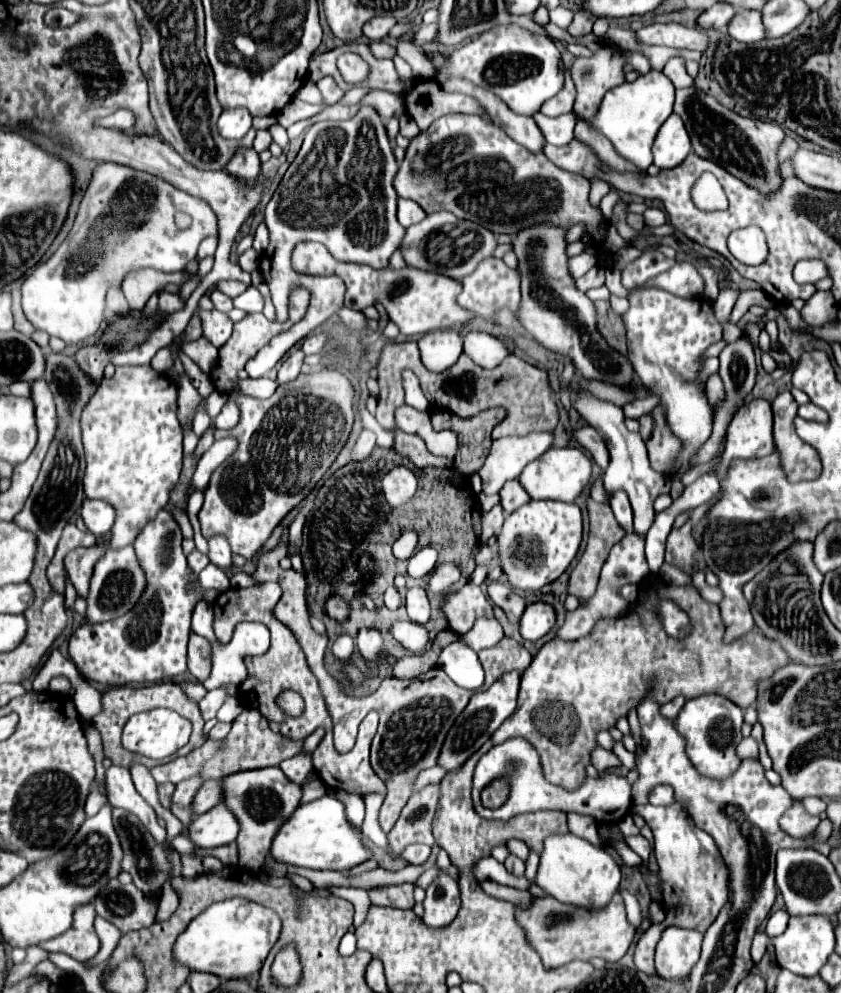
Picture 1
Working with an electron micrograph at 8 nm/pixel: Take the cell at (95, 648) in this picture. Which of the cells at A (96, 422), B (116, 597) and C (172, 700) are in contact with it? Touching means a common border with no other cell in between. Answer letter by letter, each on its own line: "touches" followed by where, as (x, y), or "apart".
A: touches (147, 522)
B: touches (137, 598)
C: touches (142, 683)

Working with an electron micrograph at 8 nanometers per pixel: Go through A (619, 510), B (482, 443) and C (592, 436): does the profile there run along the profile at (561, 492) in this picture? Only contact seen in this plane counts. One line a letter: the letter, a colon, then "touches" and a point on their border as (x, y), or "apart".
A: apart
B: apart
C: touches (587, 453)

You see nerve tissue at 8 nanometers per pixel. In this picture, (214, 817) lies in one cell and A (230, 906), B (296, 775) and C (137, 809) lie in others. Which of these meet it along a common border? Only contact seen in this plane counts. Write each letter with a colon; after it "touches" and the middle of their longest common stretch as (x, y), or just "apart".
A: apart
B: apart
C: apart

